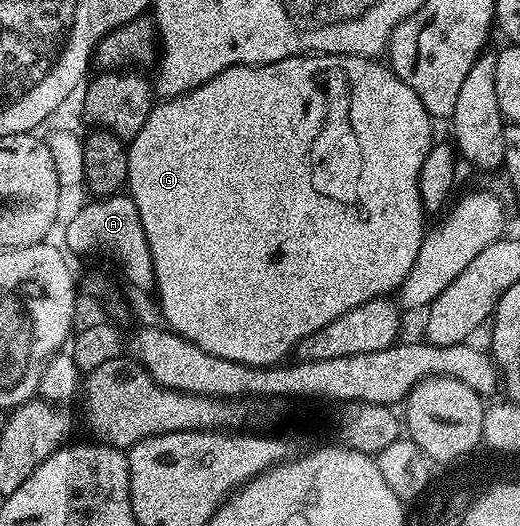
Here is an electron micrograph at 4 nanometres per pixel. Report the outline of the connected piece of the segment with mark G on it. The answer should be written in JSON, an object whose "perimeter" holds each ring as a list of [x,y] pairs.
{"perimeter":[[[307,53],[303,55],[289,55],[286,59],[280,59],[274,63],[240,63],[237,67],[223,69],[211,81],[204,83],[202,87],[191,89],[182,95],[176,95],[173,99],[165,99],[158,102],[153,112],[143,121],[143,129],[128,144],[129,153],[129,182],[127,184],[128,194],[135,201],[139,209],[139,217],[143,221],[143,233],[147,233],[147,245],[151,249],[153,258],[153,282],[155,284],[155,298],[161,308],[168,330],[176,331],[187,341],[199,345],[199,349],[207,349],[207,353],[215,353],[215,357],[223,357],[227,361],[239,361],[243,365],[252,367],[272,367],[280,364],[285,354],[292,352],[297,342],[315,329],[323,329],[335,317],[343,317],[351,309],[363,305],[367,301],[378,297],[388,296],[400,288],[401,282],[411,273],[411,265],[415,265],[415,257],[419,257],[419,245],[425,240],[427,224],[427,212],[419,197],[419,169],[423,169],[423,157],[427,157],[429,148],[435,142],[433,136],[434,120],[429,118],[427,109],[419,101],[419,93],[411,89],[393,72],[392,67],[386,65],[380,58],[368,59],[362,55],[350,55],[343,60],[340,66],[351,69],[351,78],[354,84],[354,108],[353,117],[357,117],[359,135],[365,145],[365,165],[361,171],[361,187],[355,189],[363,193],[363,197],[357,197],[355,205],[351,209],[341,207],[341,243],[325,243],[319,241],[323,237],[317,237],[317,227],[299,227],[299,223],[287,219],[287,207],[283,197],[279,199],[277,183],[271,179],[269,169],[273,169],[273,149],[275,139],[287,139],[285,123],[299,121],[297,113],[303,111],[303,101],[307,101],[309,83],[303,79],[297,79],[297,71],[307,71]]]}

